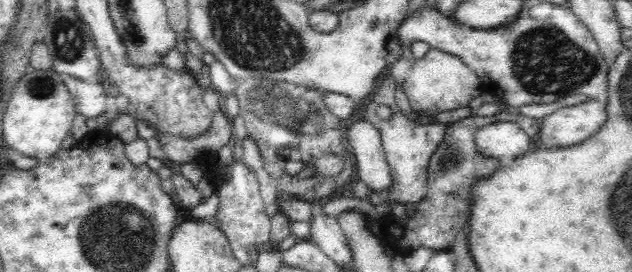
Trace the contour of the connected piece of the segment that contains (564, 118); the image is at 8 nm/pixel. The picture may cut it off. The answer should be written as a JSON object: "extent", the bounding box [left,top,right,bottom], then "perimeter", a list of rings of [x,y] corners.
{"extent":[535,99,606,149],"perimeter":[[[594,99],[564,106],[542,119],[535,142],[546,149],[578,145],[598,132],[606,118],[606,105]]]}

